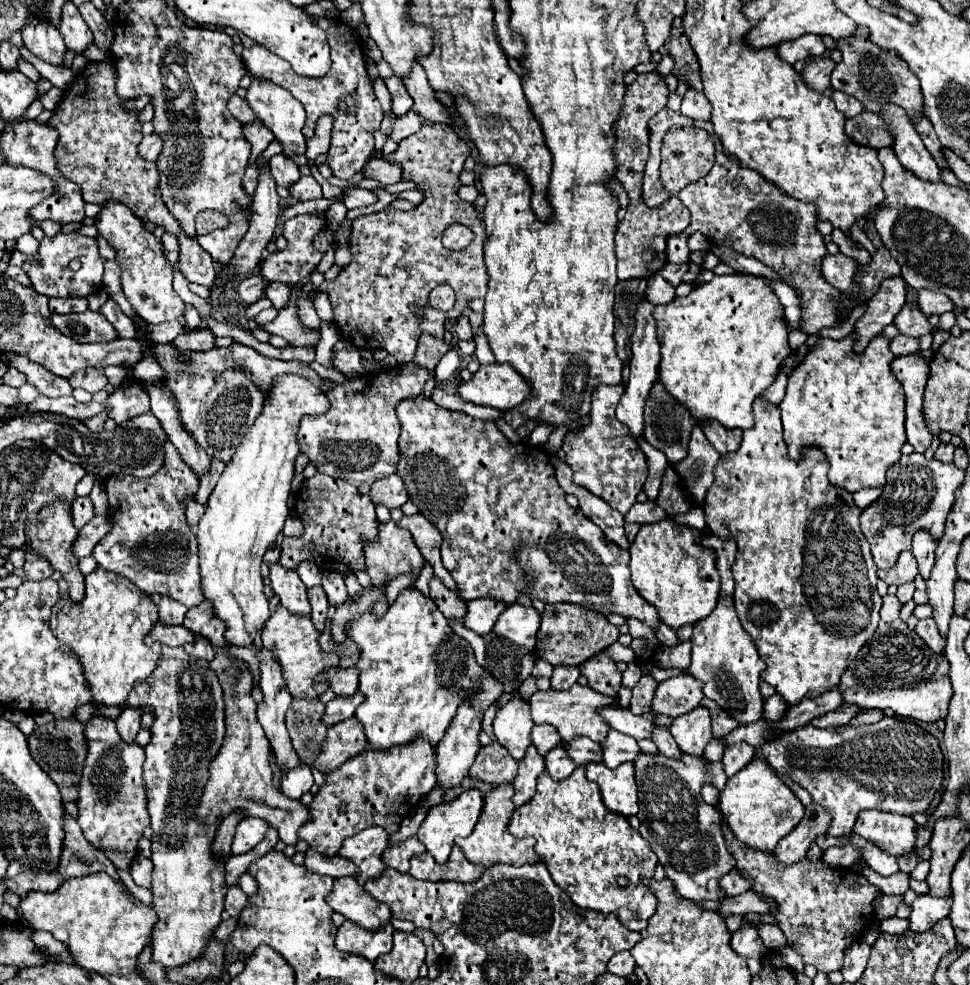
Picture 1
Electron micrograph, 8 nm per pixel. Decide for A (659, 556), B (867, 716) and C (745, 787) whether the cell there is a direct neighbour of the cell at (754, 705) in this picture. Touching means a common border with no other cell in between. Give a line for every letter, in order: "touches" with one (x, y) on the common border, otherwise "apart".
A: touches (719, 576)
B: apart
C: apart

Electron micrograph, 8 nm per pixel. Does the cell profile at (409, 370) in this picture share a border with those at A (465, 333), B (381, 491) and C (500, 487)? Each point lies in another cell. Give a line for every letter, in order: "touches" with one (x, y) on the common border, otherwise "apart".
A: apart
B: touches (381, 478)
C: touches (400, 426)

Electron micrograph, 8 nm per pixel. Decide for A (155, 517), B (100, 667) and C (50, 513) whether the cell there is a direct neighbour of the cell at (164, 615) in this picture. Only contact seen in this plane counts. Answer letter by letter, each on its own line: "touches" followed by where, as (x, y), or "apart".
A: touches (169, 597)
B: touches (156, 608)
C: apart

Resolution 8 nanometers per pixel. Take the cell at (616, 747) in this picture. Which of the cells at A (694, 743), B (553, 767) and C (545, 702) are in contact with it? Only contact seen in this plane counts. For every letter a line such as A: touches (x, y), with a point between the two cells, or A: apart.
A: apart
B: apart
C: touches (606, 737)

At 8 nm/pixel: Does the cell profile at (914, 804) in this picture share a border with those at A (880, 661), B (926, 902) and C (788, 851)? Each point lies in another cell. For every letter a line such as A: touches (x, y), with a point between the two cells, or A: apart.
A: touches (905, 718)
B: apart
C: touches (826, 812)

